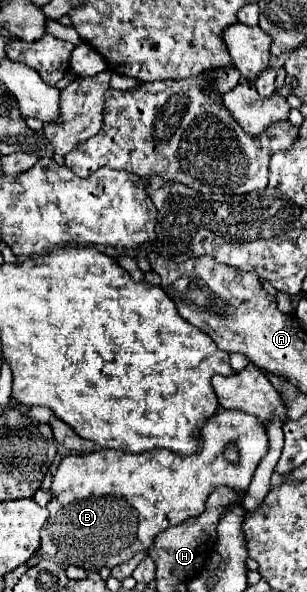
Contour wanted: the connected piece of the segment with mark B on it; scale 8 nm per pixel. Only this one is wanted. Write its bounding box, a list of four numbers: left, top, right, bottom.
[41,410,267,572]

